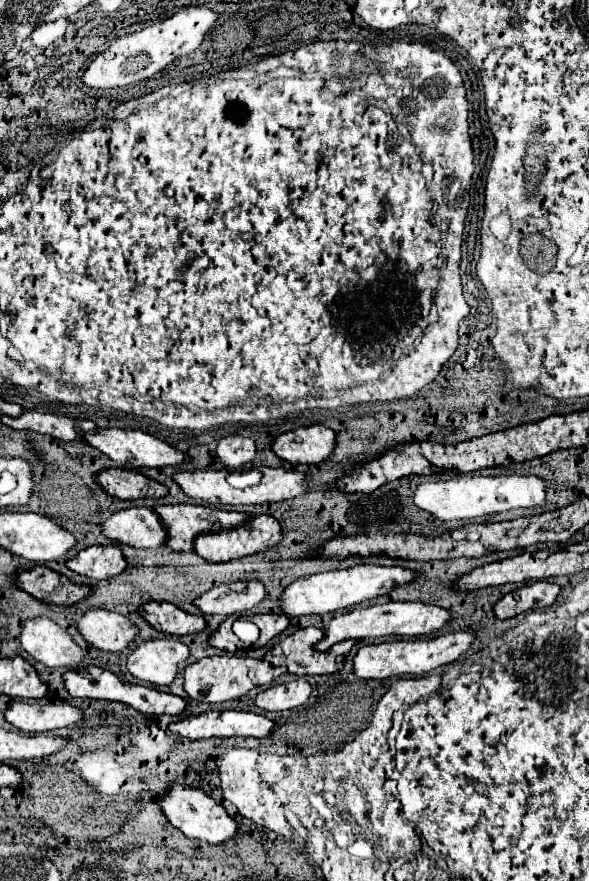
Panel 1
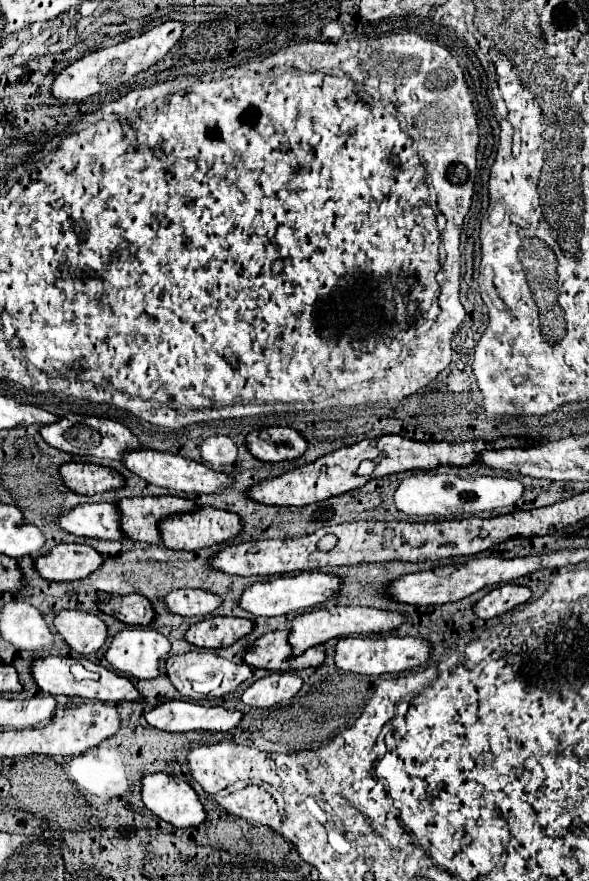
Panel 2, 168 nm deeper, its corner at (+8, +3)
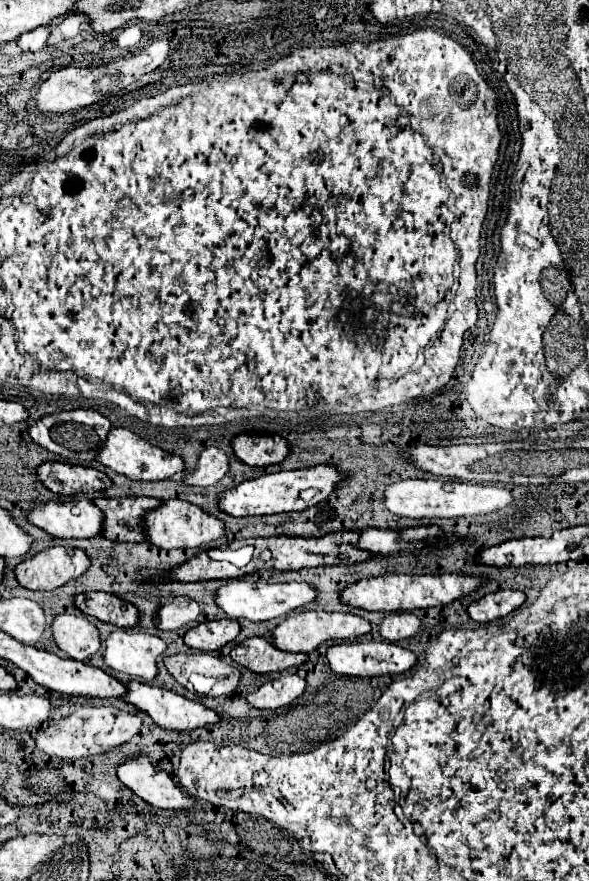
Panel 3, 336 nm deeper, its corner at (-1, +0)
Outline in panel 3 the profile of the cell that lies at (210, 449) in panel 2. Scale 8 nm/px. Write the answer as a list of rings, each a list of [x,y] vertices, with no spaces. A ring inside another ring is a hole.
[[[207,447],[205,451],[201,451],[197,459],[197,467],[191,473],[183,475],[181,483],[197,485],[197,487],[215,485],[227,471],[229,471],[227,455],[217,447]]]

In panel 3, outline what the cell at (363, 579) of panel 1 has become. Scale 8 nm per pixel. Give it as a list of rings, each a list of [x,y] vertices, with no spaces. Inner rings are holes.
[[[231,581],[221,585],[215,591],[215,603],[223,609],[231,619],[249,619],[249,621],[267,621],[275,617],[283,617],[309,601],[313,601],[315,589],[307,587],[307,583],[251,583],[251,581]]]

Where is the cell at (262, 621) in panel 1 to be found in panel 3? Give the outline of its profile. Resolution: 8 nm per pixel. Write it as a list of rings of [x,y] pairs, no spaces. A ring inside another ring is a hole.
[[[233,619],[203,621],[185,633],[185,645],[201,651],[215,651],[239,635],[239,623]]]

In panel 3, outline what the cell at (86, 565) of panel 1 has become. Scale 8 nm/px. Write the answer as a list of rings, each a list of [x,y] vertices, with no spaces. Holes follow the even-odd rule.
[[[57,545],[25,559],[15,567],[17,583],[33,591],[53,591],[63,583],[81,577],[89,567],[89,559],[81,549]]]

